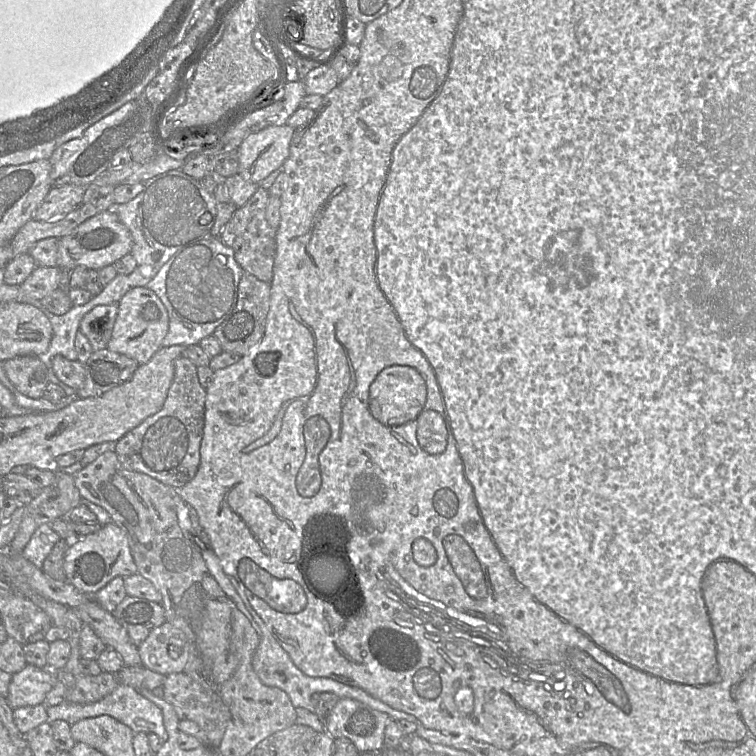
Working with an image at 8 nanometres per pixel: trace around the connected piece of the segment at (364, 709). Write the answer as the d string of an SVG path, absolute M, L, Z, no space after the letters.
M340 698L333 708L325 731L335 738L348 738L360 753L379 753L384 748L384 731L391 718L368 705Z

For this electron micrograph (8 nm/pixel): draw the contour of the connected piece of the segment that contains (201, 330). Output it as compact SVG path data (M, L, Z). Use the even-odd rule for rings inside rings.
M219 237L186 244L170 257L146 286L156 293L168 312L169 329L162 347L187 348L213 335L235 308L243 273L233 249L223 244Z

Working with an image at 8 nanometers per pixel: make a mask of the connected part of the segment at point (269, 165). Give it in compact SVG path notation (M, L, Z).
M284 124L249 135L238 149L238 174L248 182L259 184L273 171L282 169L289 156L294 130Z

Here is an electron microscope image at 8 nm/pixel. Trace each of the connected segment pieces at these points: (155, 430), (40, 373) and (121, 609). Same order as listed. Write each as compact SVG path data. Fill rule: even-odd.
M187 357L175 361L175 373L162 409L149 416L115 443L114 451L128 470L151 476L180 489L196 475L201 462L207 390L200 384L197 366Z
M19 356L3 362L14 390L32 399L42 398L50 383L47 367L38 356Z
M129 595L112 614L127 630L129 637L138 648L155 628L166 622L162 604Z

